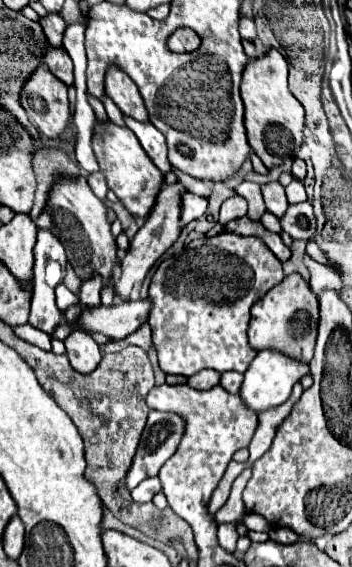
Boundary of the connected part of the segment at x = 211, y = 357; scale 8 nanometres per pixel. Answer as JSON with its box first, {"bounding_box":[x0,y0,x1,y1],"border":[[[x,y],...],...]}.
{"bounding_box":[149,231,285,377],"border":[[[227,231],[215,237],[201,237],[201,245],[187,247],[181,255],[161,261],[149,285],[149,325],[153,329],[153,345],[159,355],[161,371],[185,377],[191,377],[201,369],[245,373],[257,355],[247,343],[247,325],[251,319],[249,309],[257,299],[261,299],[261,295],[281,283],[283,277],[285,273],[281,269],[281,261],[261,239]]]}

